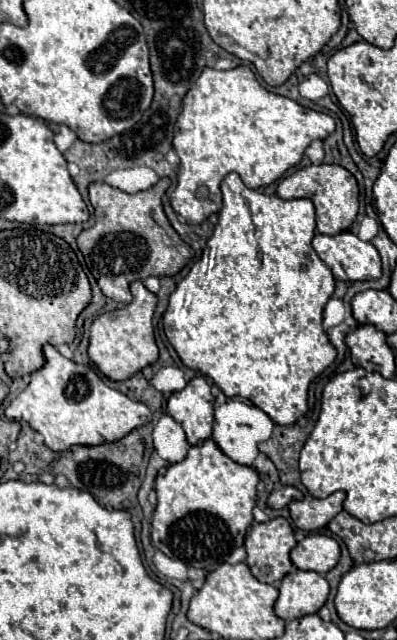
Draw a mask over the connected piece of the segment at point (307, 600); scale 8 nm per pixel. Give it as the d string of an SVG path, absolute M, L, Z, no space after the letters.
M291 571L283 577L279 597L275 601L275 615L291 621L309 613L317 613L329 595L329 583L315 571Z

